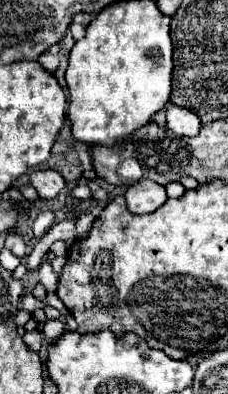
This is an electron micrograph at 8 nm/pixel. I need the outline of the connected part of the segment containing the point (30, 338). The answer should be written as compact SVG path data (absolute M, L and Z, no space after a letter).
M35 329L35 331L29 331L29 333L25 333L23 335L23 341L27 343L27 347L31 349L31 351L39 351L41 349L41 341L43 341L43 337L41 337L41 333Z

